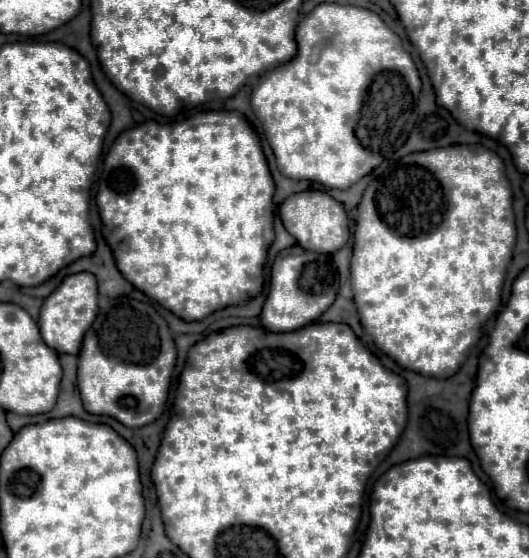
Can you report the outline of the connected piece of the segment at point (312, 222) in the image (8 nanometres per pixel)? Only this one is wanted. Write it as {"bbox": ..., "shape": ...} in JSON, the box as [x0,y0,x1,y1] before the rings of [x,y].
{"bbox":[280,190,350,254],"shape":[[[306,190],[286,198],[280,206],[280,218],[284,222],[284,228],[298,240],[304,250],[334,254],[350,238],[350,224],[344,206],[322,190]]]}

